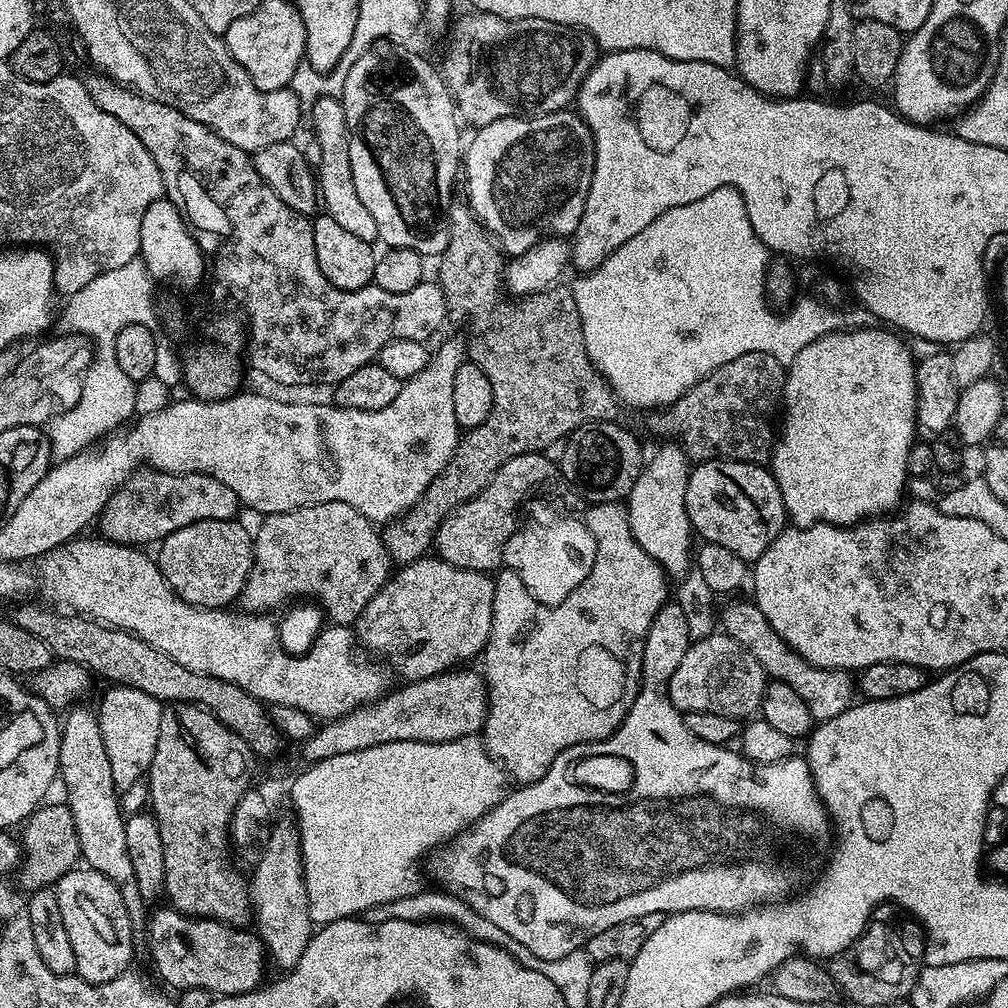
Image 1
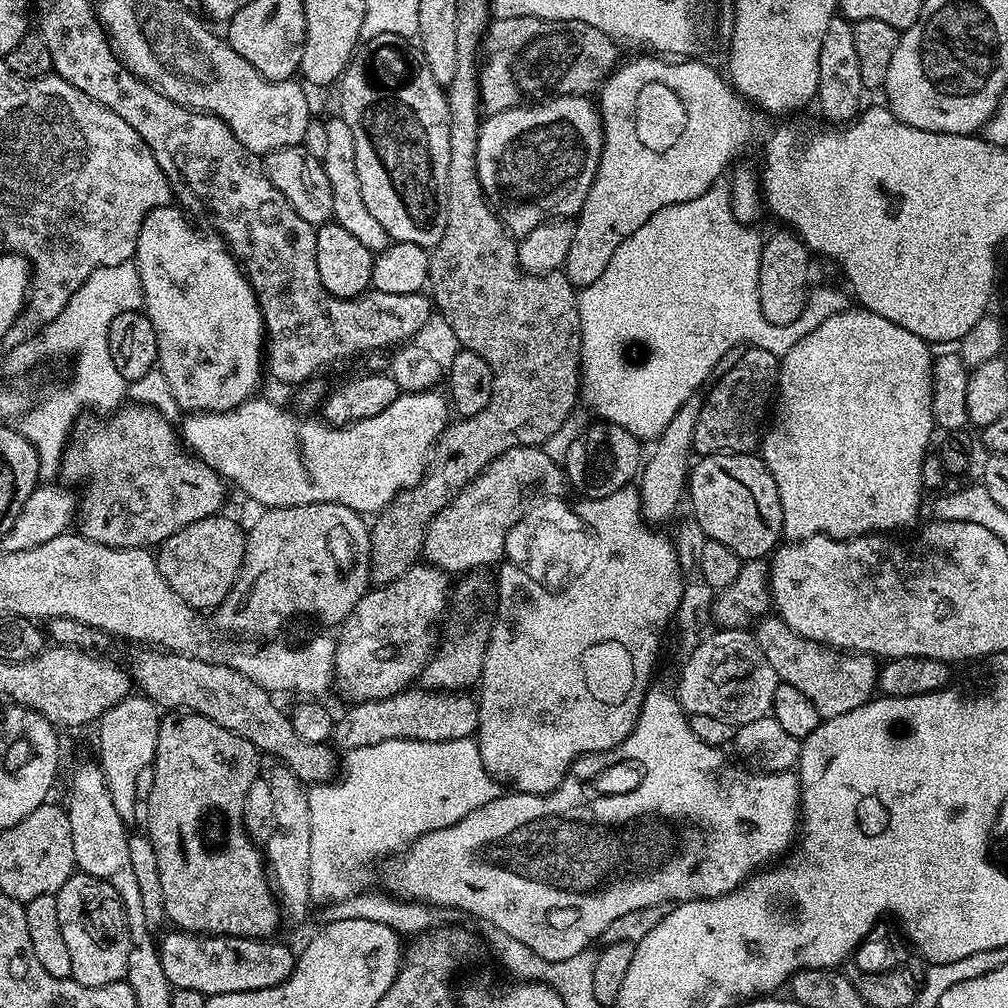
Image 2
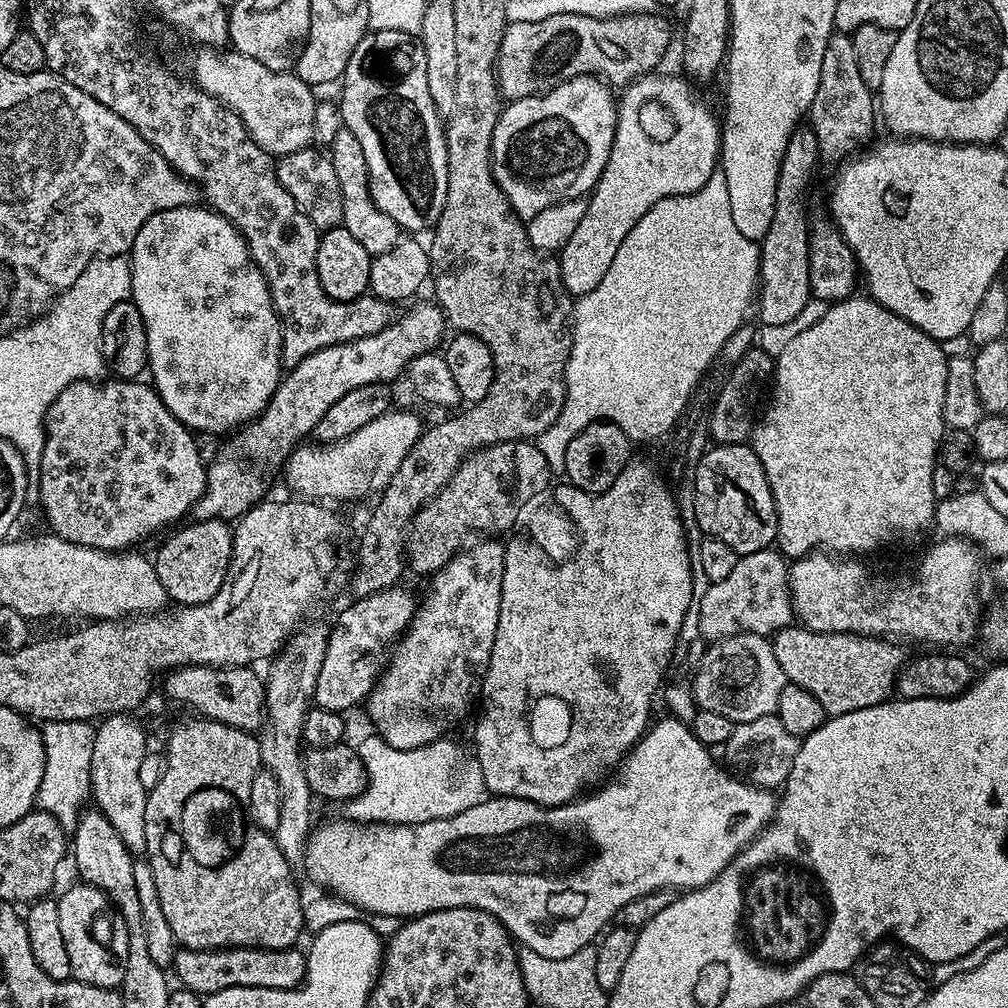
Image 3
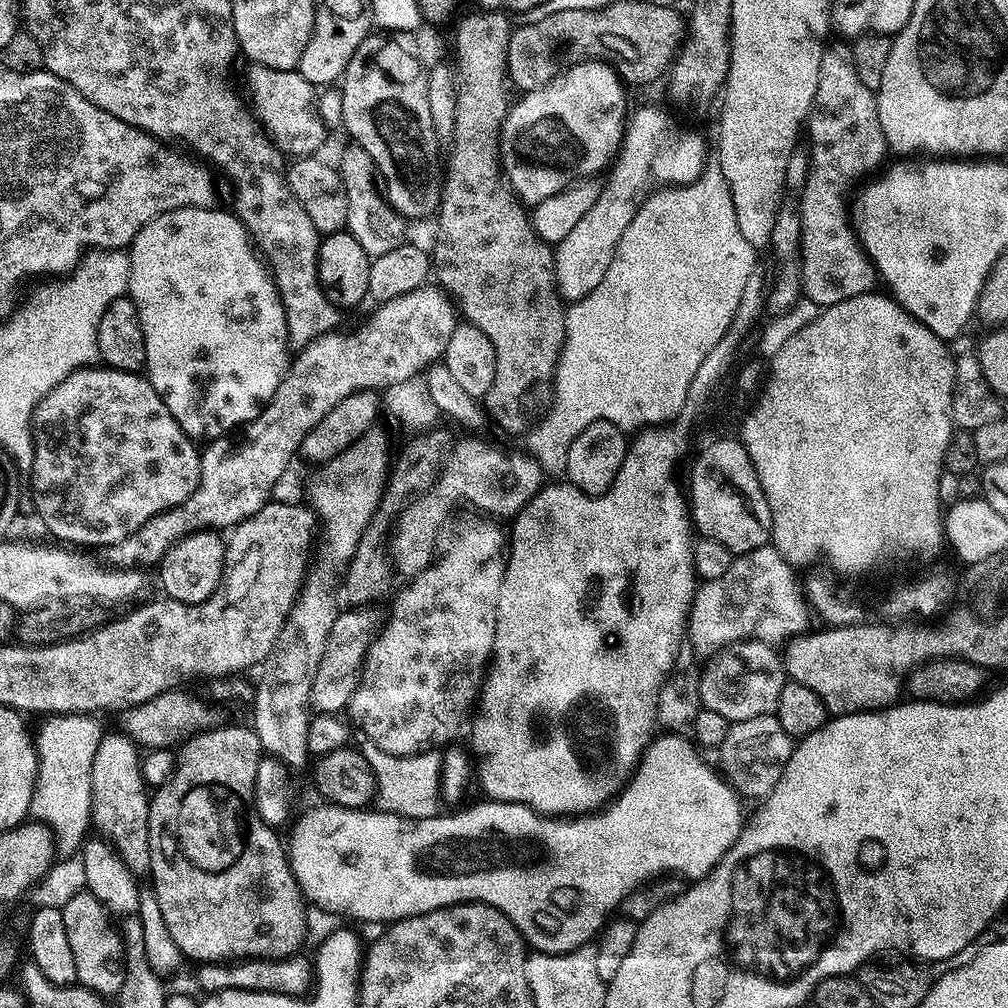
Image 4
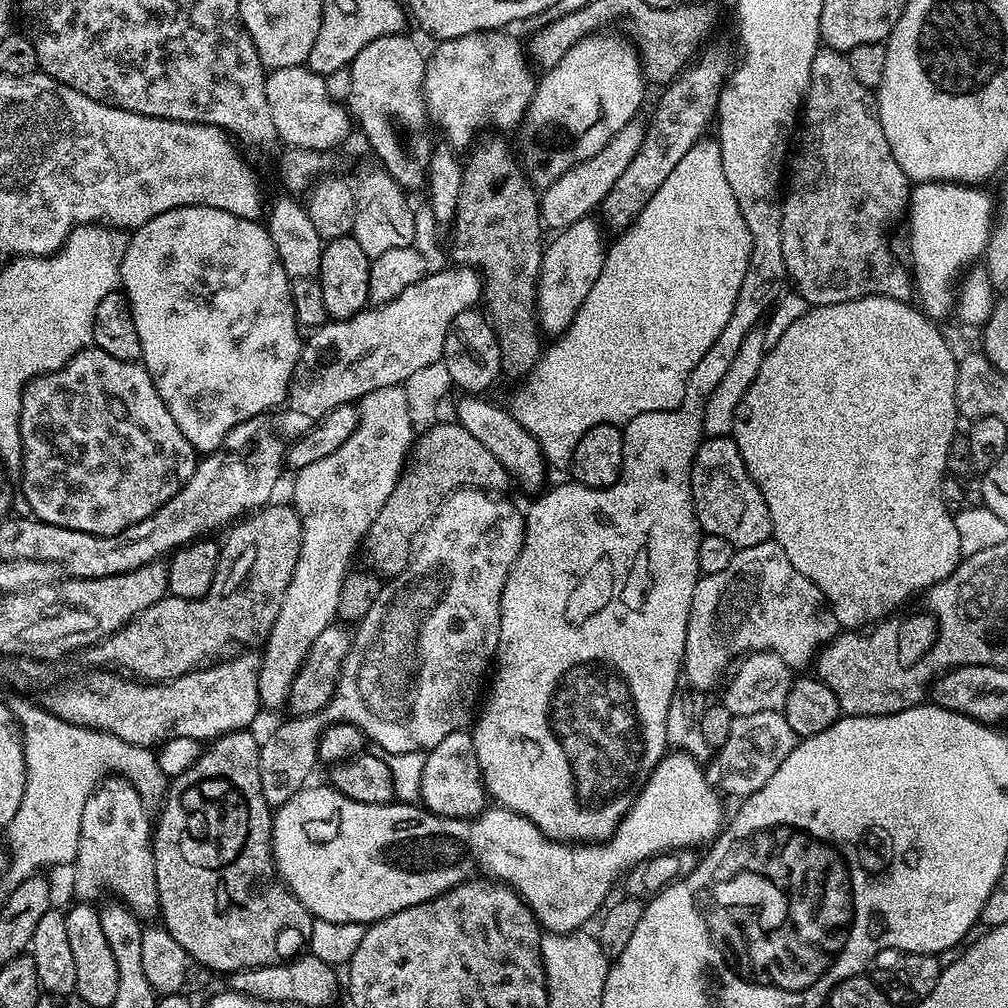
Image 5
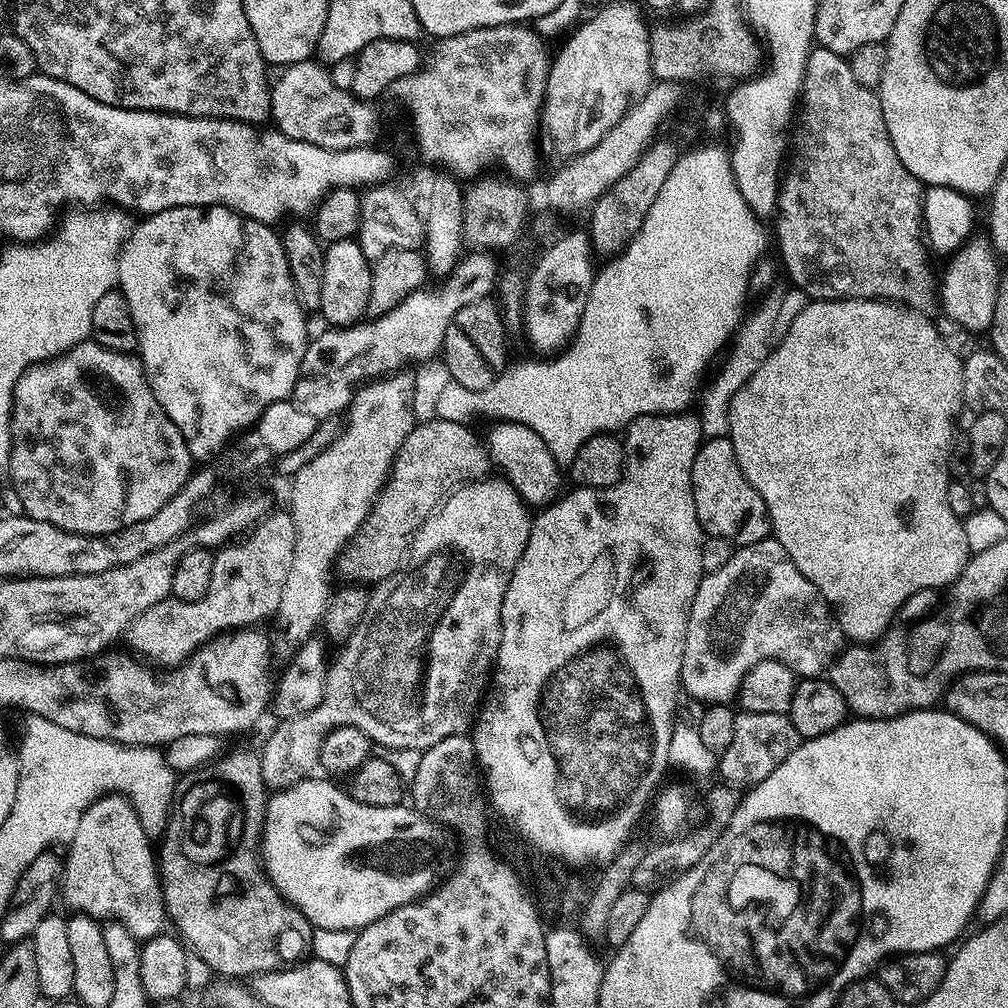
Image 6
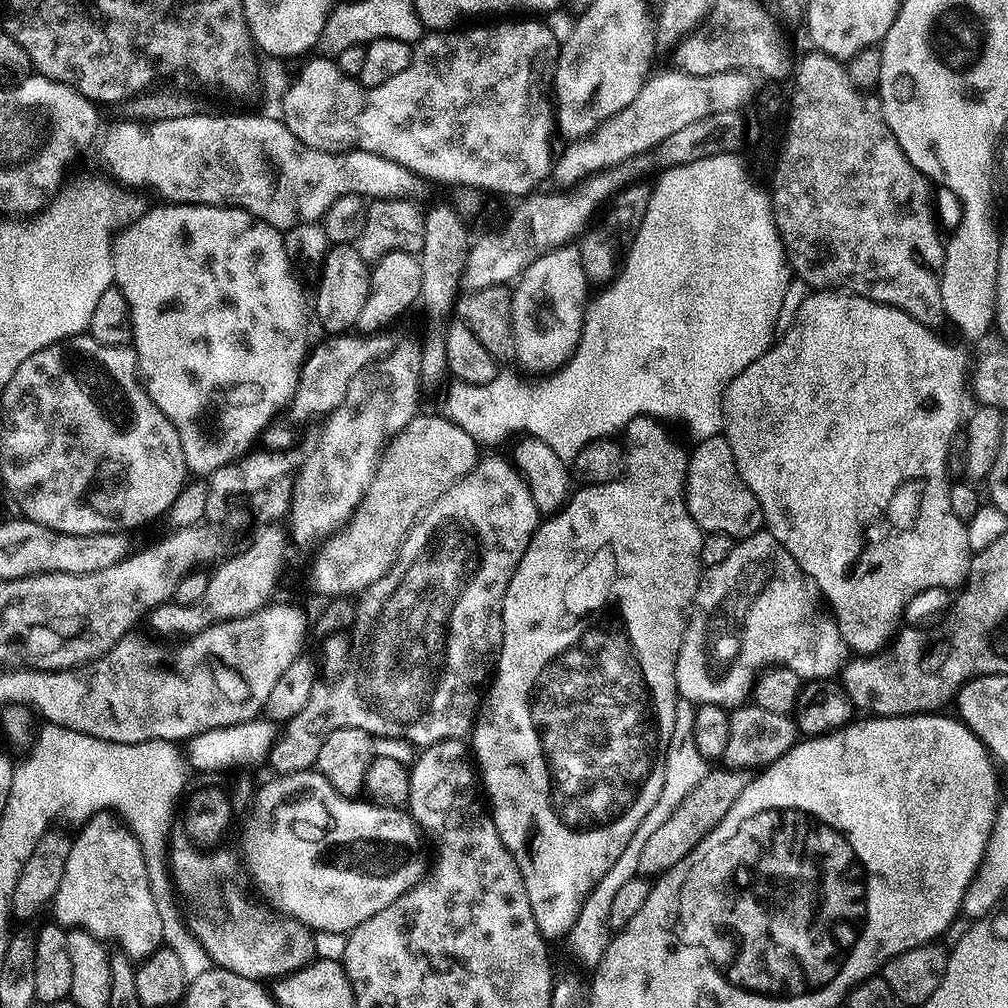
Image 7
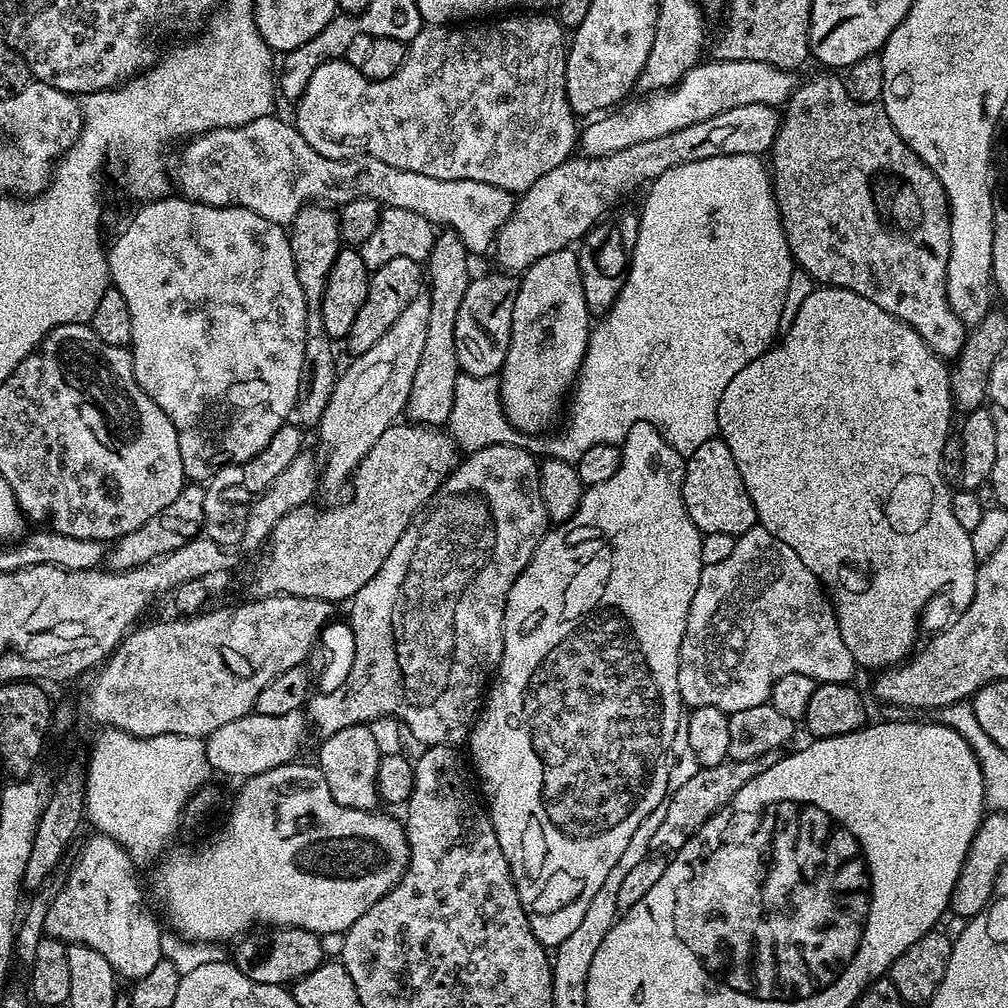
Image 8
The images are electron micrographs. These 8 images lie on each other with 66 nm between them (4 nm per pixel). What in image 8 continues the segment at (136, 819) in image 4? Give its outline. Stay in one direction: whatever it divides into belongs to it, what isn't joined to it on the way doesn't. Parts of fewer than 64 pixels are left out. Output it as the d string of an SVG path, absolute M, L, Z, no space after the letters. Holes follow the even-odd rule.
M92 834L80 852L44 923L47 935L65 944L90 946L110 962L117 977L135 982L146 978L162 958L161 921L144 909L138 869L124 845L103 834Z

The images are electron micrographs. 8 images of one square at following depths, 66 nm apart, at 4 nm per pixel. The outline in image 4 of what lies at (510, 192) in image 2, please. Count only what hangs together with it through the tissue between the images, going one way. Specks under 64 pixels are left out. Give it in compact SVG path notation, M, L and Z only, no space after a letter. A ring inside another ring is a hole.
M586 59L580 63L572 65L571 68L566 68L554 77L550 82L546 82L546 86L538 86L534 90L523 93L519 98L520 101L513 103L508 110L508 117L504 120L504 125L500 131L500 167L504 169L504 178L508 181L508 185L512 191L520 197L525 205L535 206L551 195L556 195L564 188L569 187L570 182L579 181L581 178L590 178L595 172L603 173L605 169L613 163L614 157L620 151L620 145L624 139L624 129L626 121L630 116L630 107L628 108L628 96L624 93L626 89L625 81L621 79L619 72L612 66L611 63L603 60Z

